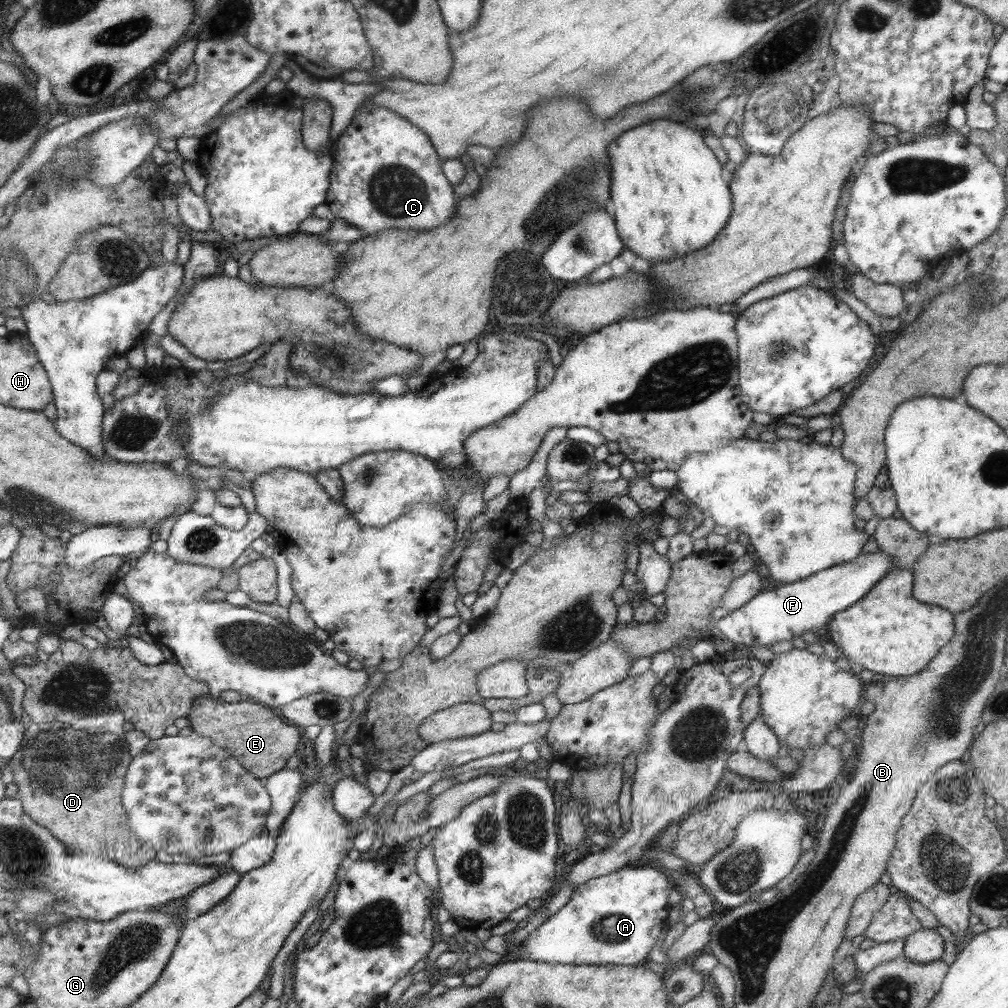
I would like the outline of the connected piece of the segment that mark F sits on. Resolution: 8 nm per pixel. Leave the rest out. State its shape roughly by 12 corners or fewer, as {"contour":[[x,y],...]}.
{"contour":[[861,553],[714,621],[723,646],[821,628],[891,568]]}

